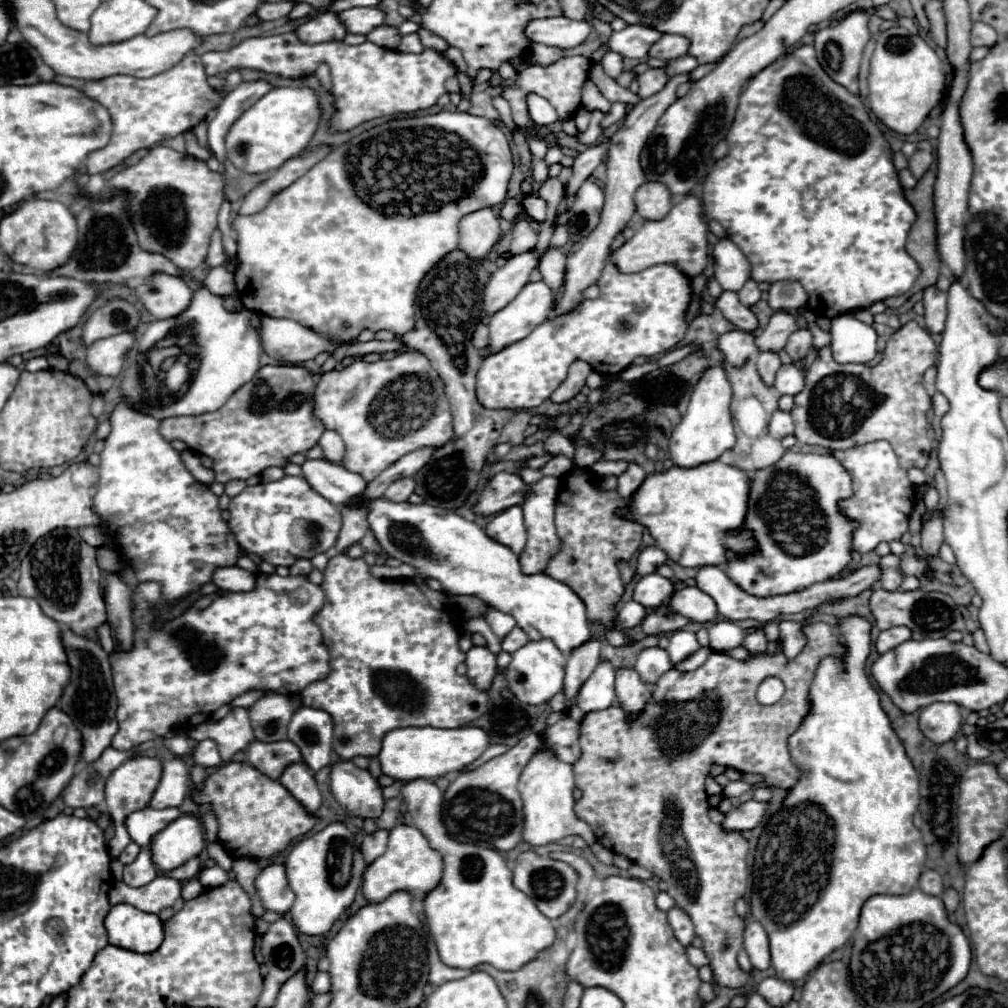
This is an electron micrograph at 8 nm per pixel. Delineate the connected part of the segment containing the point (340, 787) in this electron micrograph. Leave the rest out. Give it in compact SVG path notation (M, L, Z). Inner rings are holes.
M352 761L332 765L330 789L336 801L354 817L378 819L384 809L382 789L370 771L356 767Z

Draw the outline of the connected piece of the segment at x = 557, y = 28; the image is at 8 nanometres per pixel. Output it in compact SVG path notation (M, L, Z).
M550 17L550 19L532 19L524 27L524 35L532 43L542 43L550 47L576 47L590 33L586 21L574 21L568 17Z

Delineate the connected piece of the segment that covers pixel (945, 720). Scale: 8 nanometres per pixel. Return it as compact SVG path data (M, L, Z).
M932 703L920 711L920 729L934 743L950 741L960 729L960 709L956 703Z

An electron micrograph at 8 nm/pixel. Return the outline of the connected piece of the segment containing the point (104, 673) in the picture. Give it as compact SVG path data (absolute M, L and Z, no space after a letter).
M70 629L62 633L62 641L68 653L68 661L72 665L72 679L70 685L64 689L64 695L60 697L58 707L72 719L74 727L82 733L80 759L92 763L102 755L106 747L110 747L112 737L118 731L118 721L116 721L118 699L112 685L110 661L100 645L94 645L94 641L86 641L86 637L70 633Z

